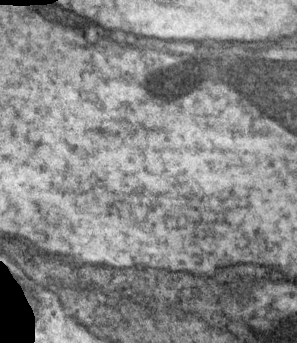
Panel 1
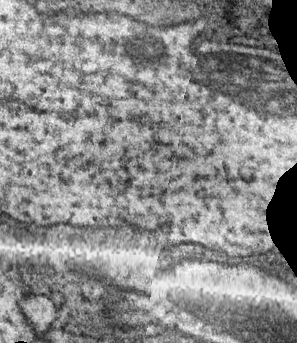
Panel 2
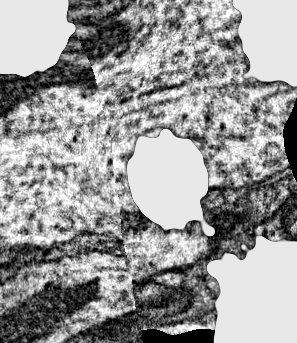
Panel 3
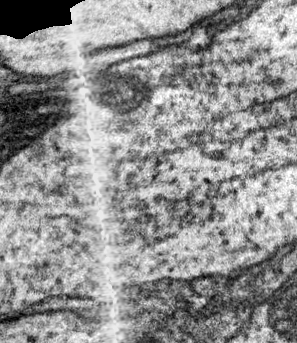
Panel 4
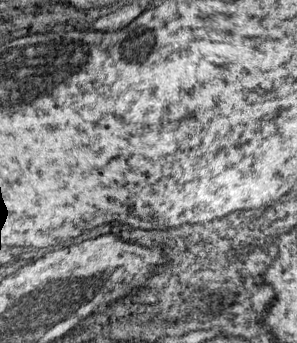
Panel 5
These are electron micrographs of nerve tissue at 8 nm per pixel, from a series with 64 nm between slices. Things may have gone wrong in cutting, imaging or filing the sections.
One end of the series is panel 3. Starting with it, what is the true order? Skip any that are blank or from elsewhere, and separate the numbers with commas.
3, 2, 5, 4, 1

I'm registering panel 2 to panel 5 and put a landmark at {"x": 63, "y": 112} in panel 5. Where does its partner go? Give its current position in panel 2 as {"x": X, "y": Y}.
{"x": 217, "y": 124}

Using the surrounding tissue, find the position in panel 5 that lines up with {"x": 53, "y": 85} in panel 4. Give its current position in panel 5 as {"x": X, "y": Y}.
{"x": 80, "y": 23}

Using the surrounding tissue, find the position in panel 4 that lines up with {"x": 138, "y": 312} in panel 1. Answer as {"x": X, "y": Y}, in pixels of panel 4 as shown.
{"x": 171, "y": 325}

